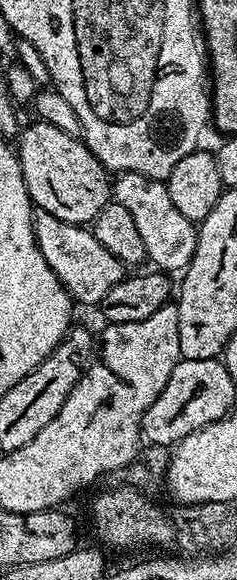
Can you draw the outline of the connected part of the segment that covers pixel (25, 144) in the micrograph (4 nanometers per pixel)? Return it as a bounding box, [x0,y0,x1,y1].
[16,122,111,224]

